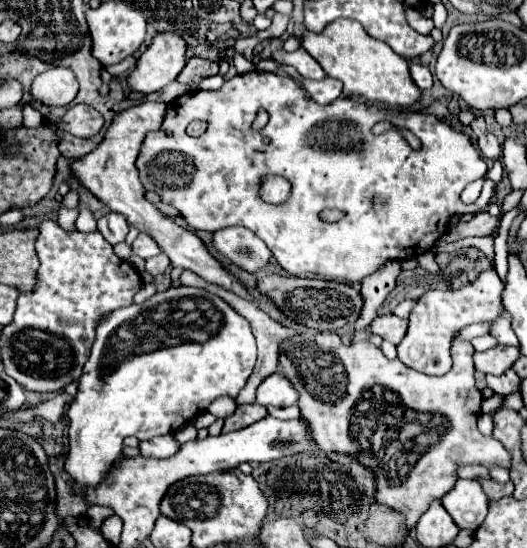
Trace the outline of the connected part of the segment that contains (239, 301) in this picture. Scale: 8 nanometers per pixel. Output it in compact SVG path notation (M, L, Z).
M184 271L182 273L182 277L180 277L180 283L182 285L190 285L190 287L198 287L198 289L204 289L204 291L208 291L208 293L214 293L214 295L218 295L220 299L224 299L234 311L238 311L248 323L250 323L250 327L252 327L252 333L254 333L254 337L256 337L256 343L258 343L258 359L256 359L256 367L254 367L254 371L252 371L252 375L250 375L250 381L246 383L246 389L242 389L242 393L236 397L236 403L238 405L242 405L242 403L254 403L256 401L256 387L262 383L262 377L266 377L266 375L270 375L270 373L274 373L274 369L278 367L278 351L280 351L280 345L282 345L282 341L286 341L286 339L292 339L294 335L298 335L298 331L296 329L292 329L292 327L284 327L282 323L278 323L278 321L274 321L272 317L268 317L264 311L260 311L254 303L250 303L250 301L246 301L246 299L242 299L242 297L238 297L236 293L230 293L230 291L226 291L224 287L220 287L220 285L214 285L214 283L208 283L208 281L204 281L202 277L198 277L196 273L192 273L192 271Z

